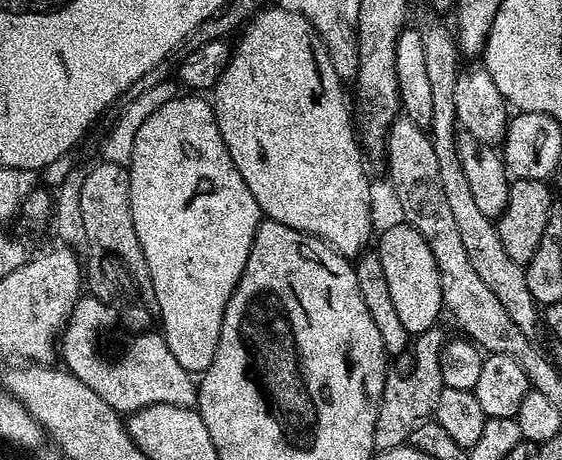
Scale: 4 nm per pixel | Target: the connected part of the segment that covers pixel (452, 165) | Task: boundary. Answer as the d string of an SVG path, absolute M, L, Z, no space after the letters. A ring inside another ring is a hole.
M425 20L419 24L419 31L423 38L423 55L427 65L427 79L431 86L431 122L427 129L435 146L435 158L439 158L439 178L443 182L443 195L447 197L447 203L451 215L455 218L463 247L467 250L467 262L479 274L479 279L486 284L499 298L503 310L507 310L511 322L530 338L536 337L537 327L543 324L543 316L535 298L531 298L531 290L527 290L527 278L522 265L511 262L507 250L503 250L503 242L499 242L496 223L479 211L479 205L474 201L467 183L467 176L463 174L463 164L459 162L457 153L457 137L459 125L455 114L455 82L459 75L457 60L459 61L459 49L454 36L445 24L437 20Z

